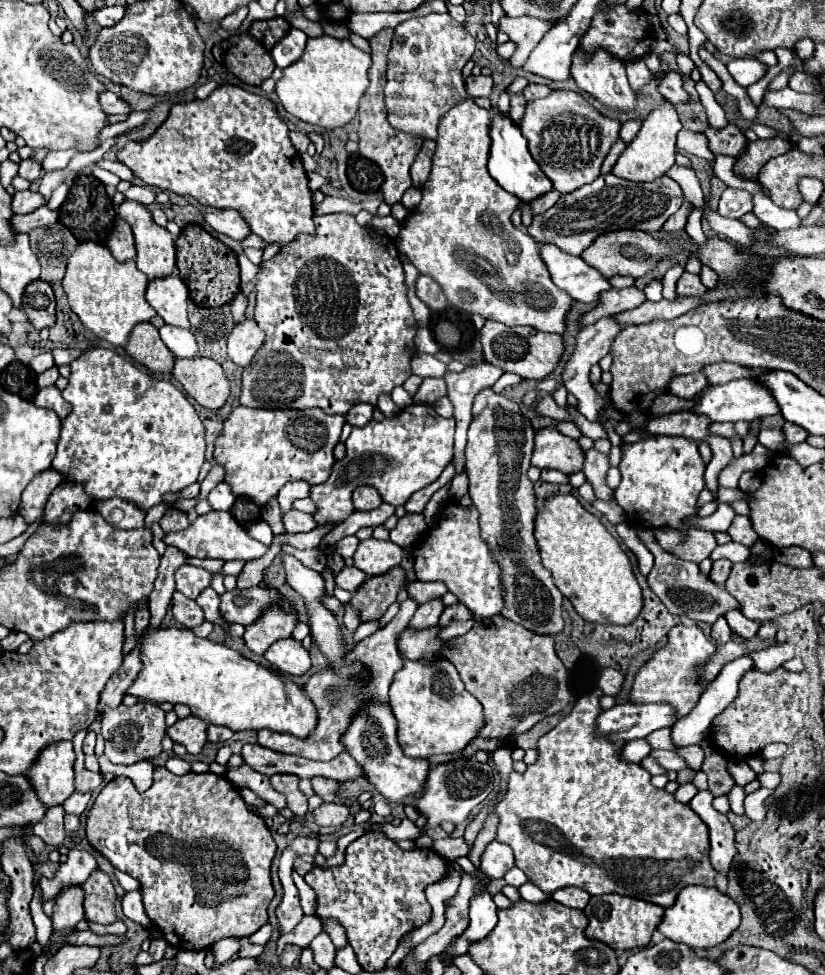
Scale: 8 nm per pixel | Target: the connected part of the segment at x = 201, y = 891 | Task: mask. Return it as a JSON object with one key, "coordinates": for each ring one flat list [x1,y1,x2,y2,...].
{"coordinates":[[155,767,153,785,145,793,139,793,129,777,115,777,87,815,87,839,113,867,141,883,139,893,151,925,177,951,207,949,231,935,243,939,267,923,267,905,273,899,269,869,277,847,265,819,249,811,239,789,223,775,191,771,179,777,165,767]]}

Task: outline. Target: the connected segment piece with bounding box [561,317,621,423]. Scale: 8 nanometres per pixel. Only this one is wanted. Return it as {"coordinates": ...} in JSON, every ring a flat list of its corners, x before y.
{"coordinates":[[605,317,605,319,599,319,597,323,585,327,579,331,577,339,575,339,575,351,573,355,569,357,569,361,565,363,563,367,563,373,561,373,561,379,563,379,563,385,567,387,567,391,571,395,575,395,579,399,579,405,577,409,589,419,589,421,597,421,597,413,601,407,605,407,605,399,601,395,597,395,589,383,589,369,609,353,609,343,613,341,613,335,617,335,617,331,621,331,621,327,617,327,617,323,613,323,613,317]]}

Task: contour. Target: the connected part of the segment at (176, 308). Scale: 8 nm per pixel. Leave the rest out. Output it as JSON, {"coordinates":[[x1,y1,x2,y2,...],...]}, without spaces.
{"coordinates":[[157,277,151,279,147,285,147,301,155,307,157,315,169,325,189,329,187,299,189,289,179,277]]}

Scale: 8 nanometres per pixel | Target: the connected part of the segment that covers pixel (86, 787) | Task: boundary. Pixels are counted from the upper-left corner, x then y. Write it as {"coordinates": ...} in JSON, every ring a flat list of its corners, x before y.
{"coordinates":[[82,729,78,731,72,739,74,751,76,754,75,760,75,791,79,793,91,793,101,785,101,775,99,773,91,773,89,769,85,769,84,753,82,751,82,744,89,729]]}

